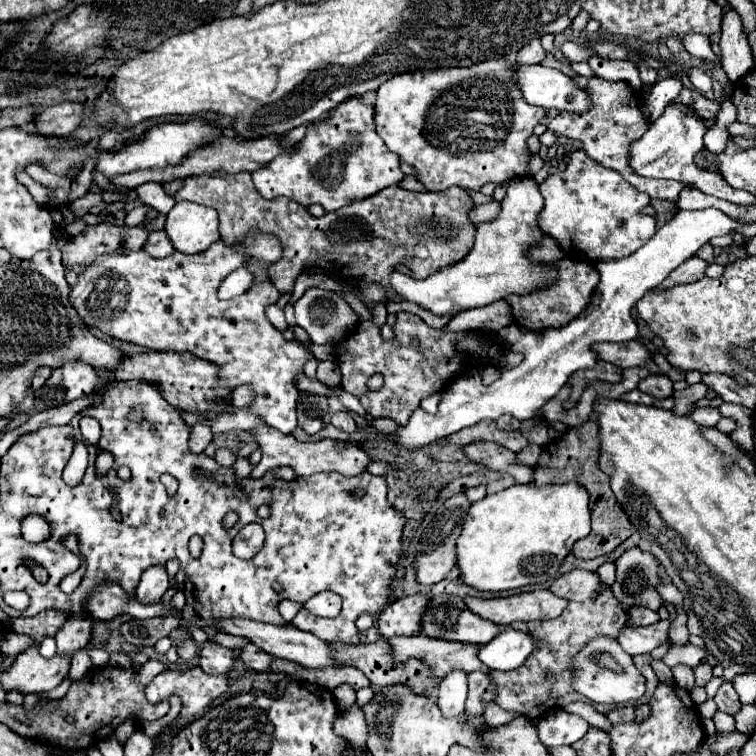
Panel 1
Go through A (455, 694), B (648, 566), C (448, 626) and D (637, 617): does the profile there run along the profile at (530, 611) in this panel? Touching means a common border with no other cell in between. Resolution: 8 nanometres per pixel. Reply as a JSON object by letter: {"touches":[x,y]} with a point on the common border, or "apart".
{"A":"apart","B":"apart","C":{"touches":[481,616]},"D":"apart"}

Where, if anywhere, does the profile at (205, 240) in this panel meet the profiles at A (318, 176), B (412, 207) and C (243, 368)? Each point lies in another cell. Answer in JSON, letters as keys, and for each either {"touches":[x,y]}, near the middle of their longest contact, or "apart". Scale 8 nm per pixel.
{"A":"apart","B":{"touches":[210,206]},"C":{"touches":[198,251]}}

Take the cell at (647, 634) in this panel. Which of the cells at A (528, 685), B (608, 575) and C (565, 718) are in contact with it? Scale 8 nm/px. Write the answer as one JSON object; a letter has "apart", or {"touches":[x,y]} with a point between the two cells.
{"A":{"touches":[619,631]},"B":"apart","C":"apart"}

